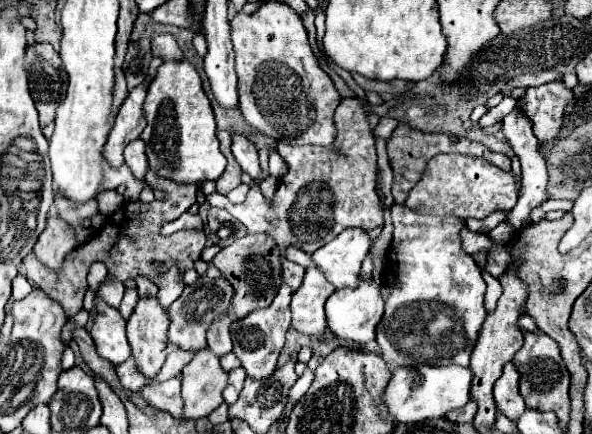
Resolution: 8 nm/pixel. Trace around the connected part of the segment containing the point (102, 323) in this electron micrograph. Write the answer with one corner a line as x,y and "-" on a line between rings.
99,303
99,313
91,329
91,337
99,355
113,365
119,365
129,359
131,347
125,337
125,319
116,308

